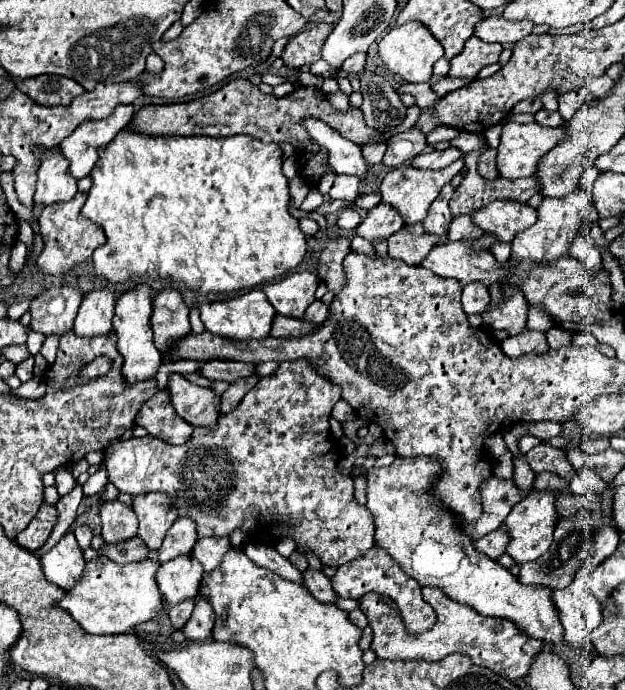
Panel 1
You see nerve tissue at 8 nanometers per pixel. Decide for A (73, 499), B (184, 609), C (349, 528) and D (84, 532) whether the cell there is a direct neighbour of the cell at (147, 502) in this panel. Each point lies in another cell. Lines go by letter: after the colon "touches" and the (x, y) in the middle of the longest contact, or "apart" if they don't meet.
A: apart
B: apart
C: touches (161, 493)
D: apart

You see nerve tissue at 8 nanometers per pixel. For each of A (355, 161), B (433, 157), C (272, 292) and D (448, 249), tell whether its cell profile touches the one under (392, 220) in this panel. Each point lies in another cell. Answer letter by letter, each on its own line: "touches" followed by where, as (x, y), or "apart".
A: apart
B: apart
C: apart
D: apart

